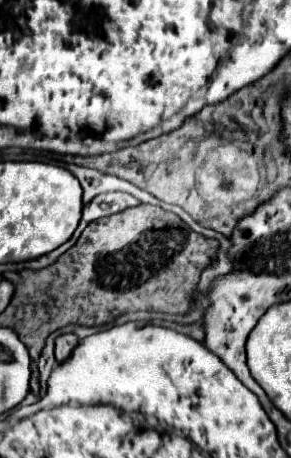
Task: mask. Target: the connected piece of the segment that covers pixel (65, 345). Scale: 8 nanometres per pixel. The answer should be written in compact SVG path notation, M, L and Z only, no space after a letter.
M71 332L61 334L55 340L55 358L57 358L57 362L63 362L71 354L71 350L77 346L77 342L79 342L79 338L75 334L71 334Z

